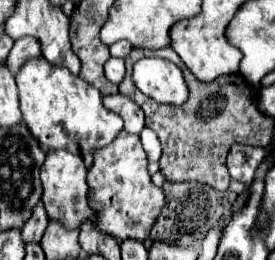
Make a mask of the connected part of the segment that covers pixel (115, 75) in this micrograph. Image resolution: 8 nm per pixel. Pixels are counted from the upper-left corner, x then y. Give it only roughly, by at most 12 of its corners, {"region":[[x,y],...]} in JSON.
{"region":[[109,58],[105,62],[105,76],[119,84],[125,76],[125,60]]}

